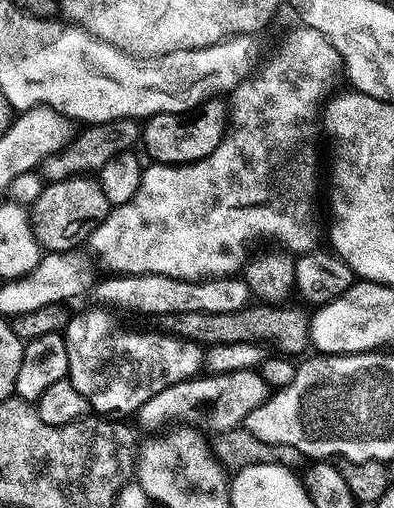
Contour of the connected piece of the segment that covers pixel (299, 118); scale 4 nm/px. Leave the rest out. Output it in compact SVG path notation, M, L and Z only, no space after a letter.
M305 27L298 29L259 73L257 70L241 81L229 94L228 128L212 155L190 165L150 163L143 168L136 195L128 203L113 206L90 236L88 248L99 267L106 269L102 271L110 275L155 273L195 281L237 274L248 256L246 244L257 237L271 237L274 240L271 242L294 255L315 248L314 192L318 189L318 161L313 147L302 141L306 137L302 124L313 117L315 120L324 98L331 92L334 76L337 73L339 76L342 60L323 33Z

